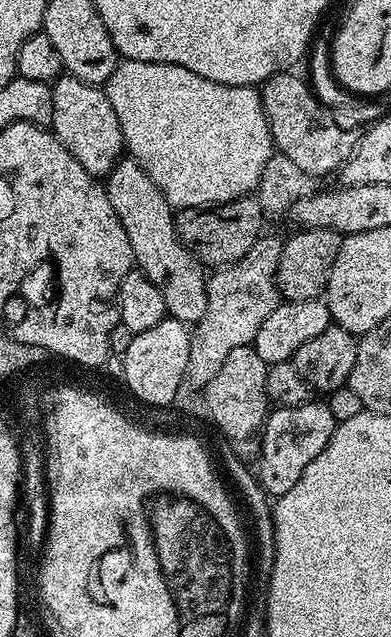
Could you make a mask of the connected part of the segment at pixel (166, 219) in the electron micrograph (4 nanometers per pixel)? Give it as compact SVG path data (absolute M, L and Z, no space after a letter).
M132 159L118 161L103 184L115 215L119 215L119 223L123 223L123 231L127 231L136 268L159 287L166 314L176 321L201 321L207 311L207 269L179 239L175 210L167 203L163 191L151 183L151 175Z

